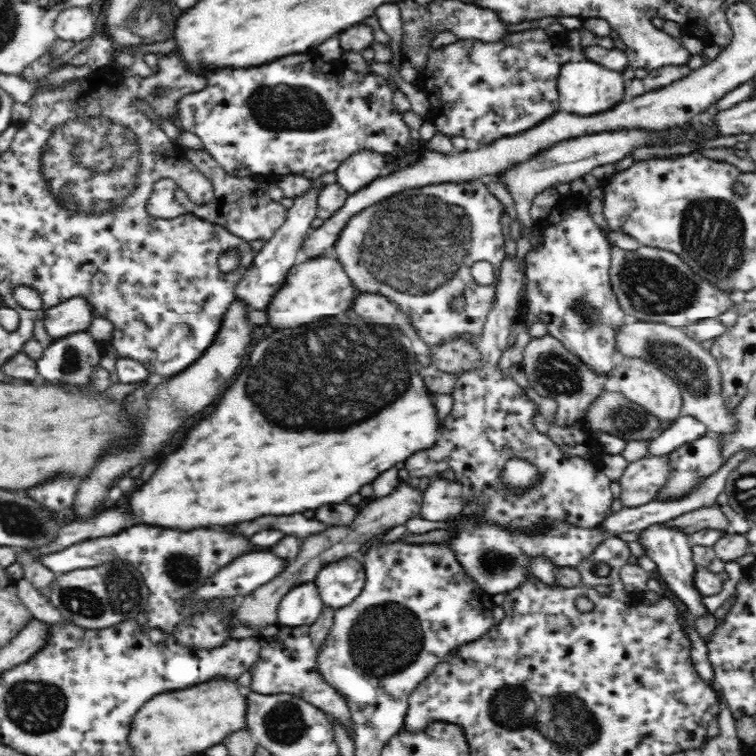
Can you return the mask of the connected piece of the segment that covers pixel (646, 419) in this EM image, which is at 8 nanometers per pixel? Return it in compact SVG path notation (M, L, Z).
M603 390L603 392L588 406L586 414L582 418L585 428L591 433L608 432L624 441L641 441L649 442L656 438L663 429L660 419L645 410L643 406L628 400L624 394L618 391Z

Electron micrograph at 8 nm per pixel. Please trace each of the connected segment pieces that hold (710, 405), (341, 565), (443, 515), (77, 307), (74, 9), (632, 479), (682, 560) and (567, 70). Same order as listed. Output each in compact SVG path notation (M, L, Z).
M642 320L632 324L624 324L616 338L616 350L626 357L642 357L650 360L658 369L670 375L684 396L684 405L681 406L682 414L696 417L702 424L706 425L711 434L720 435L721 433L732 433L736 430L736 408L728 409L724 399L722 399L722 379L720 379L718 361L710 354L708 349L702 348L701 343L688 338L684 327L673 327L668 324L644 322Z
M357 556L332 561L317 572L314 583L326 607L339 609L348 606L363 589L363 562Z
M446 476L430 480L424 491L424 506L421 506L418 517L436 522L460 514L459 509L465 504L464 495L450 496L451 479Z
M74 296L49 309L43 322L51 340L54 340L76 331L86 330L93 318L91 302L83 296Z
M71 6L57 14L53 30L57 38L80 42L94 34L97 26L90 6Z
M646 455L629 462L619 476L621 494L619 499L624 507L639 507L650 502L668 484L670 476L668 455Z
M672 521L654 523L638 532L639 542L645 550L645 555L653 560L660 578L666 582L666 586L687 605L690 614L698 618L708 614L708 610L702 604L701 594L694 586L694 573L696 564L693 561L692 542L684 530L671 526Z
M589 59L577 62L566 61L561 64L557 76L559 107L564 112L580 116L590 116L604 112L624 99L624 81L620 72L602 66L596 61Z

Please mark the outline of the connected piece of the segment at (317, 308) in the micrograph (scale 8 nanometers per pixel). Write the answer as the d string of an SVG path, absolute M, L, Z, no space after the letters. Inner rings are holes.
M337 257L310 258L307 262L290 269L286 282L282 284L282 288L276 292L265 310L268 314L266 324L274 330L296 328L300 324L316 322L322 316L352 312L352 304L355 303L356 296L358 292L352 286L350 276L346 274Z

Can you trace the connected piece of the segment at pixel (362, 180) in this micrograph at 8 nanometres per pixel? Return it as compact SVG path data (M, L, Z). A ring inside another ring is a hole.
M360 150L352 154L335 172L337 184L350 195L386 174L387 164L371 150Z

